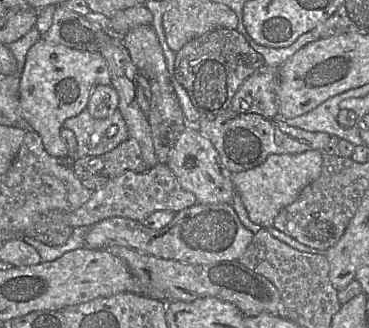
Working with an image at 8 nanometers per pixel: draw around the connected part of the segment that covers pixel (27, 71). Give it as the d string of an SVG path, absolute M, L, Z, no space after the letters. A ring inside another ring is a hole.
M39 39L27 52L19 81L20 117L39 134L44 149L51 156L58 160L68 160L68 147L61 138L60 129L66 119L77 116L87 107L91 92L97 85L111 85L109 69L101 52L72 49L43 39Z

